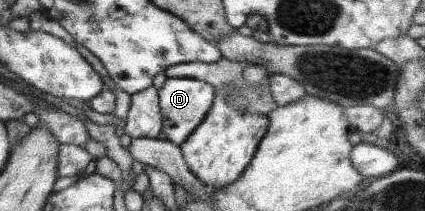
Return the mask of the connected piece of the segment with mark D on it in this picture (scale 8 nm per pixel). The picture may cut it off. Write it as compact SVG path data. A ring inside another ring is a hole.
M167 77L162 87L157 89L159 97L159 110L162 118L160 137L175 143L177 146L186 139L194 127L204 117L207 109L210 109L215 88L204 81L179 77Z

